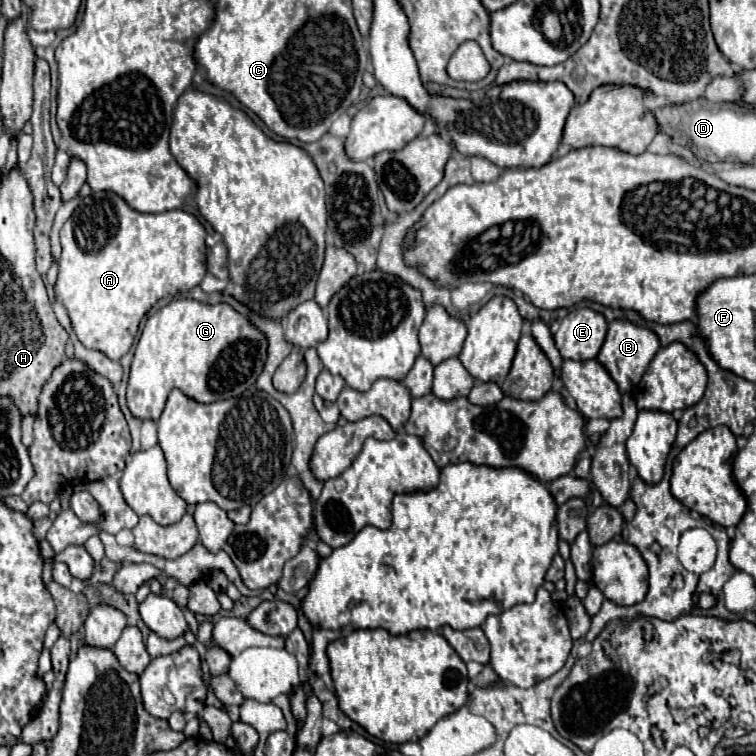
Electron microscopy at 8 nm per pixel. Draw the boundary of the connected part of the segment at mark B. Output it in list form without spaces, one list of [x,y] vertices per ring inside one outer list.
[[[615,320],[615,322],[609,324],[609,330],[607,330],[607,336],[605,336],[605,342],[601,346],[601,352],[599,352],[597,360],[611,374],[611,378],[615,380],[619,392],[625,394],[625,392],[633,390],[639,384],[647,364],[653,360],[657,350],[659,350],[659,340],[657,340],[655,332],[651,332],[647,328],[639,328],[639,326],[631,324],[631,322]]]

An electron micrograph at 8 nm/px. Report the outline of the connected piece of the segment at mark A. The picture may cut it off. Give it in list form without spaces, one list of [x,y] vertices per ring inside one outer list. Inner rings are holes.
[[[91,192],[91,196],[79,202],[71,218],[61,228],[61,246],[63,254],[59,260],[55,292],[69,314],[77,340],[85,348],[99,350],[111,360],[121,360],[129,352],[137,336],[139,322],[157,300],[199,286],[207,272],[205,228],[195,216],[183,210],[141,214],[129,208],[123,198],[111,192]]]

